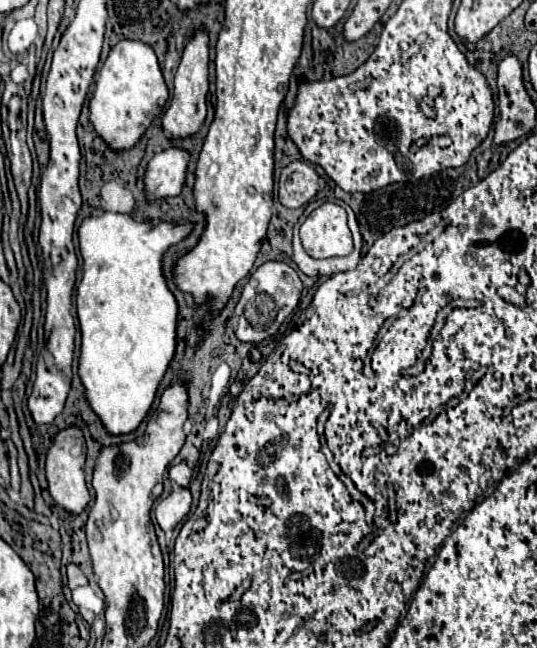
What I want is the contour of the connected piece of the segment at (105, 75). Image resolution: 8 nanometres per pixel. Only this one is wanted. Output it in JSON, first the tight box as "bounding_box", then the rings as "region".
{"bounding_box":[89,41,169,151],"region":[[[119,41],[99,71],[95,93],[89,101],[89,121],[95,133],[113,151],[131,149],[161,113],[169,97],[153,49],[141,41]]]}

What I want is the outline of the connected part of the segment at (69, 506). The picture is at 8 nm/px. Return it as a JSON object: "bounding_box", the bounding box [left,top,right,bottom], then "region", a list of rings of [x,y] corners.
{"bounding_box":[47,425,89,513],"region":[[[69,425],[61,429],[49,451],[47,451],[47,481],[49,481],[49,493],[57,505],[71,513],[81,513],[85,505],[89,503],[89,491],[85,485],[85,475],[83,475],[83,465],[85,465],[85,437],[83,431],[77,425]]]}

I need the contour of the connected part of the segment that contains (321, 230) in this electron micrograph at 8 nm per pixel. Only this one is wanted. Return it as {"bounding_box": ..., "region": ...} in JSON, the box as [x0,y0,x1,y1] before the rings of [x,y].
{"bounding_box":[301,203,353,259],"region":[[[335,203],[317,207],[301,225],[301,241],[305,251],[315,259],[349,255],[353,241],[345,209]]]}

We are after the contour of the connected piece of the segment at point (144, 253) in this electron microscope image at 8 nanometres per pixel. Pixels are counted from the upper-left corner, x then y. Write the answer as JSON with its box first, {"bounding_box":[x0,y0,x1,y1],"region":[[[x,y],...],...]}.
{"bounding_box":[77,213,191,435],"region":[[[109,213],[93,215],[79,227],[79,249],[83,257],[83,279],[77,289],[77,315],[81,327],[81,357],[79,375],[87,389],[87,401],[99,415],[111,435],[123,435],[137,429],[147,415],[155,391],[173,359],[177,303],[165,285],[161,273],[163,253],[185,239],[191,225],[171,225],[167,221],[135,221],[131,215]]]}

